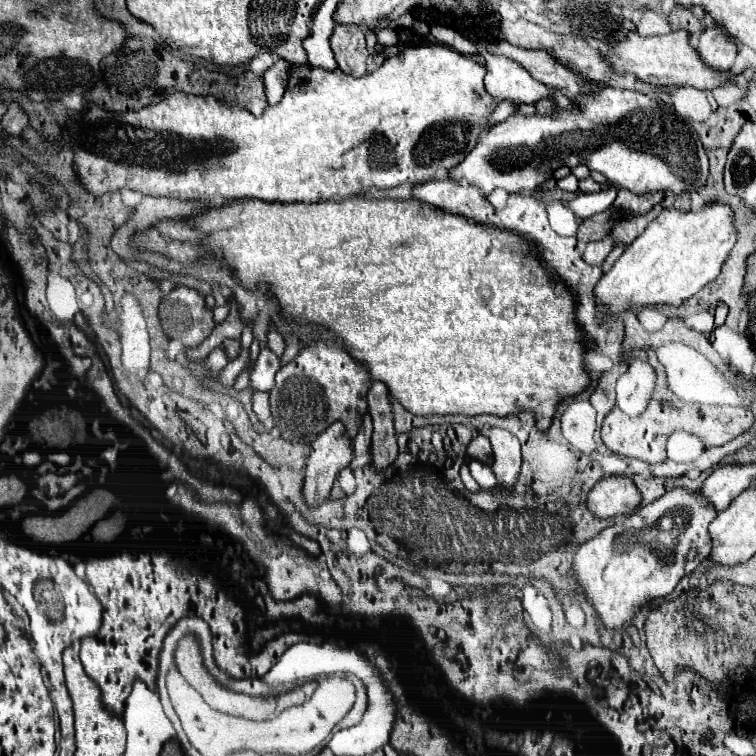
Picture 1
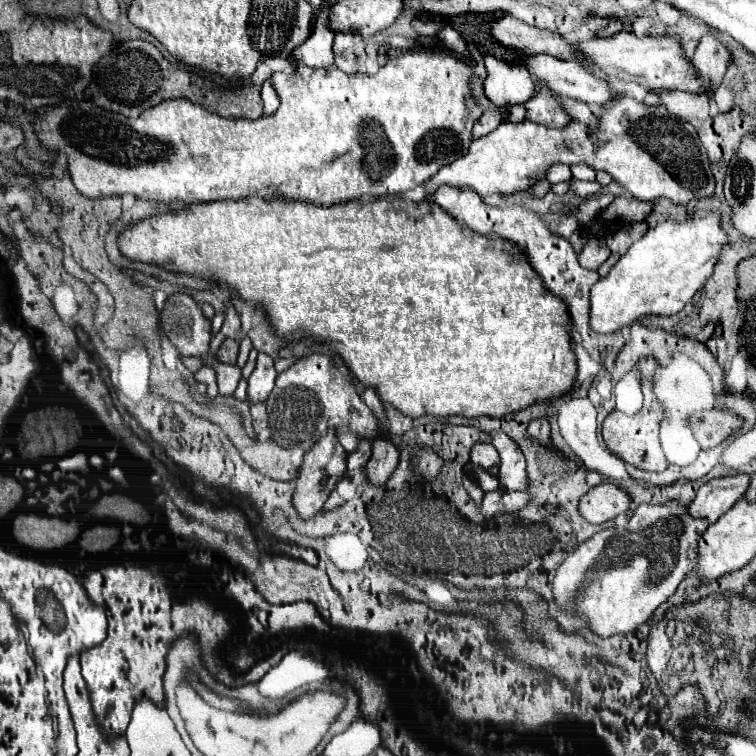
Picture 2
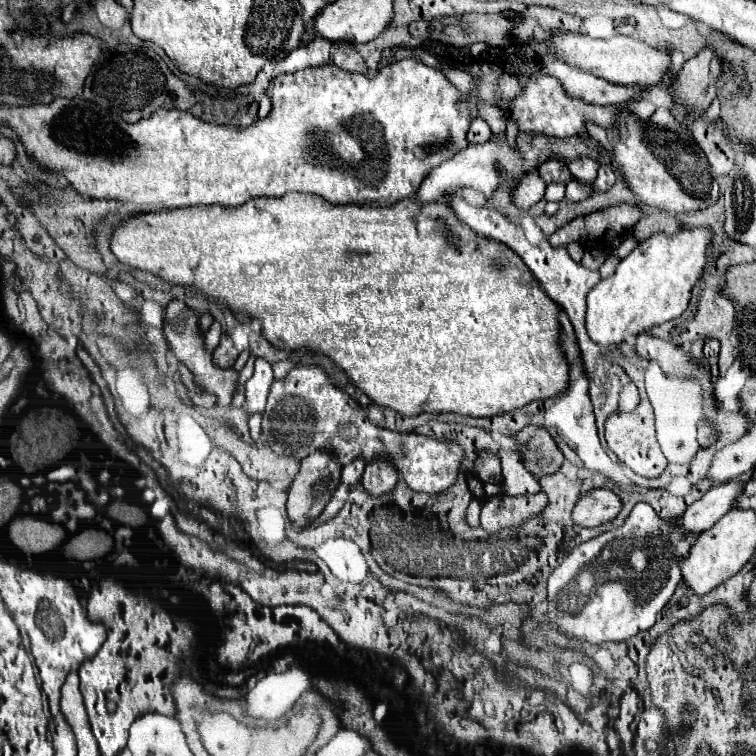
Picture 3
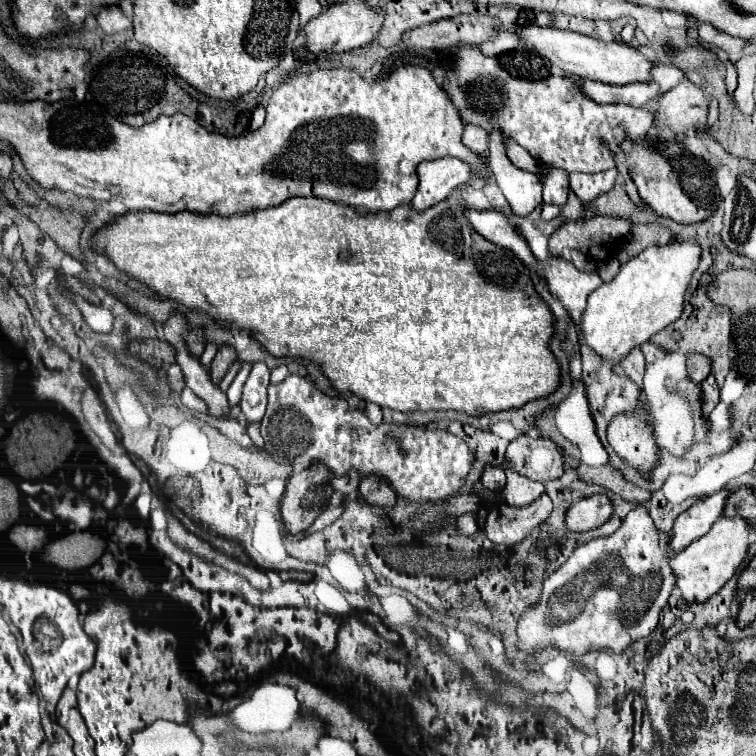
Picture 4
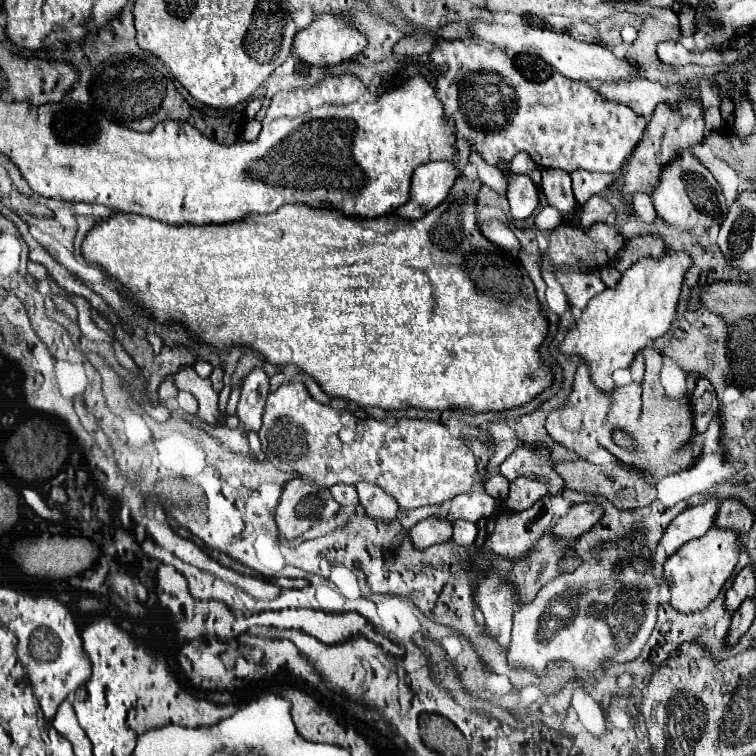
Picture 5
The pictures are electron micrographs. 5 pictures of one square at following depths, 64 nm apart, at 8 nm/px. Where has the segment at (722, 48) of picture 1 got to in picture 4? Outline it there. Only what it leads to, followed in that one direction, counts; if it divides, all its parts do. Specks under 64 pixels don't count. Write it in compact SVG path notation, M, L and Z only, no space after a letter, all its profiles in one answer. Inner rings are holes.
M684 76L674 88L660 98L656 110L656 126L670 128L674 132L686 132L688 126L696 130L706 124L708 98L698 82Z

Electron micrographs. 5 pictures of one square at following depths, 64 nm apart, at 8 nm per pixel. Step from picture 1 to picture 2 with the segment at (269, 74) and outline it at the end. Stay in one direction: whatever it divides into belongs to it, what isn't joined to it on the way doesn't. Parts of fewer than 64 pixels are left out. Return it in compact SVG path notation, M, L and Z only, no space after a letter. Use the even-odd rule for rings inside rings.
M272 78L264 80L264 84L262 84L262 100L264 100L264 114L272 114L280 104L280 98L272 84Z

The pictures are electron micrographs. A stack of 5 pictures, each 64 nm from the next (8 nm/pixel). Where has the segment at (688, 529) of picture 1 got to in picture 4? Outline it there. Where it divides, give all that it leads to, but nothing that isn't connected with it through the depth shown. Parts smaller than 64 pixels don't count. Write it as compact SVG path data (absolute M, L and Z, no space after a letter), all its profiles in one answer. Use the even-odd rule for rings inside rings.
M636 506L628 512L622 526L614 534L578 546L572 556L546 578L540 602L518 620L518 646L526 652L548 646L558 646L564 652L576 654L604 648L622 652L638 638L648 636L656 628L660 610L668 602L668 596L676 584L676 576L670 568L670 560L676 552L666 538L668 536L662 536L656 528L648 510L644 506Z

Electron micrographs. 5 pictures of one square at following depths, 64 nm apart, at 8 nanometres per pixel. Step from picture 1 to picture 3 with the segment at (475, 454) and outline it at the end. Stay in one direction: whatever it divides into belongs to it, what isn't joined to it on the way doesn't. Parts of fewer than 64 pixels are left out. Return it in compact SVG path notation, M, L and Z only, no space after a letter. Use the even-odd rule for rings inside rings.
M484 452L474 464L474 472L482 482L500 484L500 458L494 452Z

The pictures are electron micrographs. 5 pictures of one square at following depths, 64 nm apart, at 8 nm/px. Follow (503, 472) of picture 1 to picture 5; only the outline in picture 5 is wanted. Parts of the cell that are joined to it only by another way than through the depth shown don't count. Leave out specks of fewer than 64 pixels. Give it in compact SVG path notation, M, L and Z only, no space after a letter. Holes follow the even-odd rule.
M524 476L510 482L510 492L506 498L506 504L510 510L526 510L534 502L538 502L542 496L546 496L546 484L540 480L528 480Z

